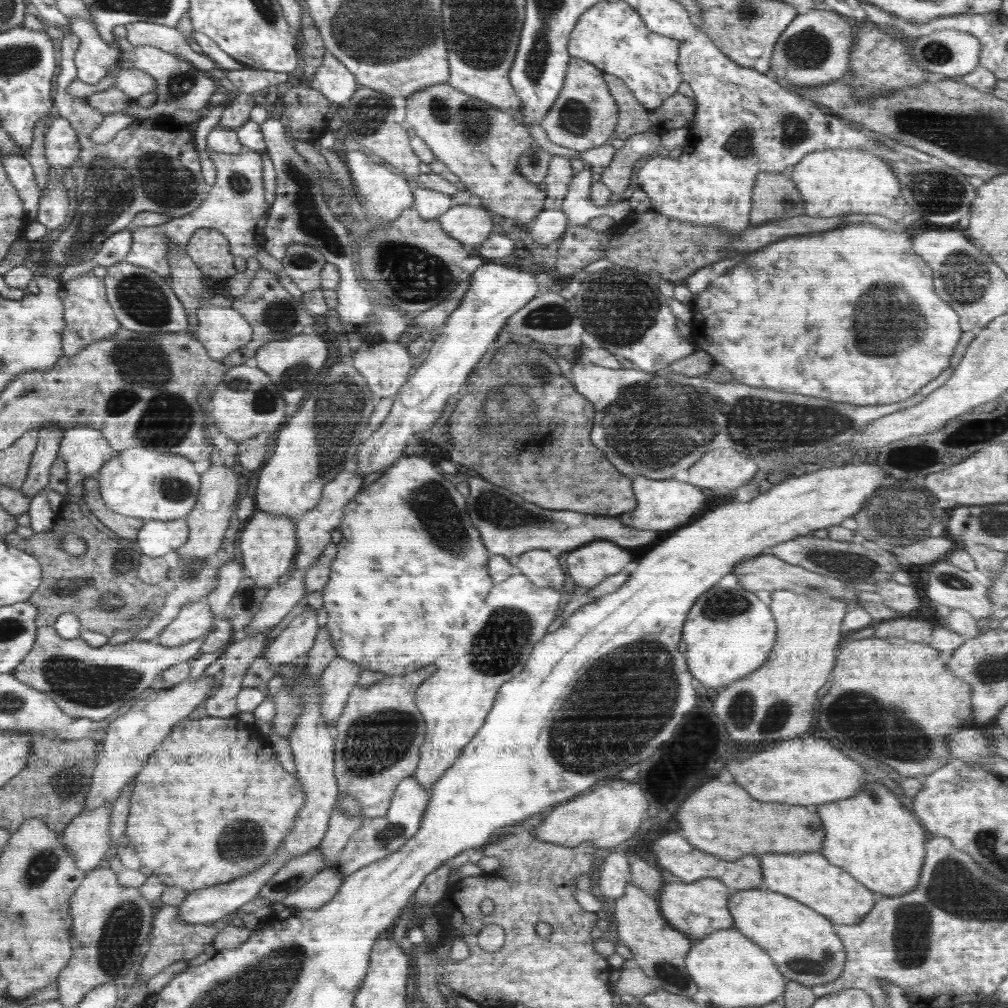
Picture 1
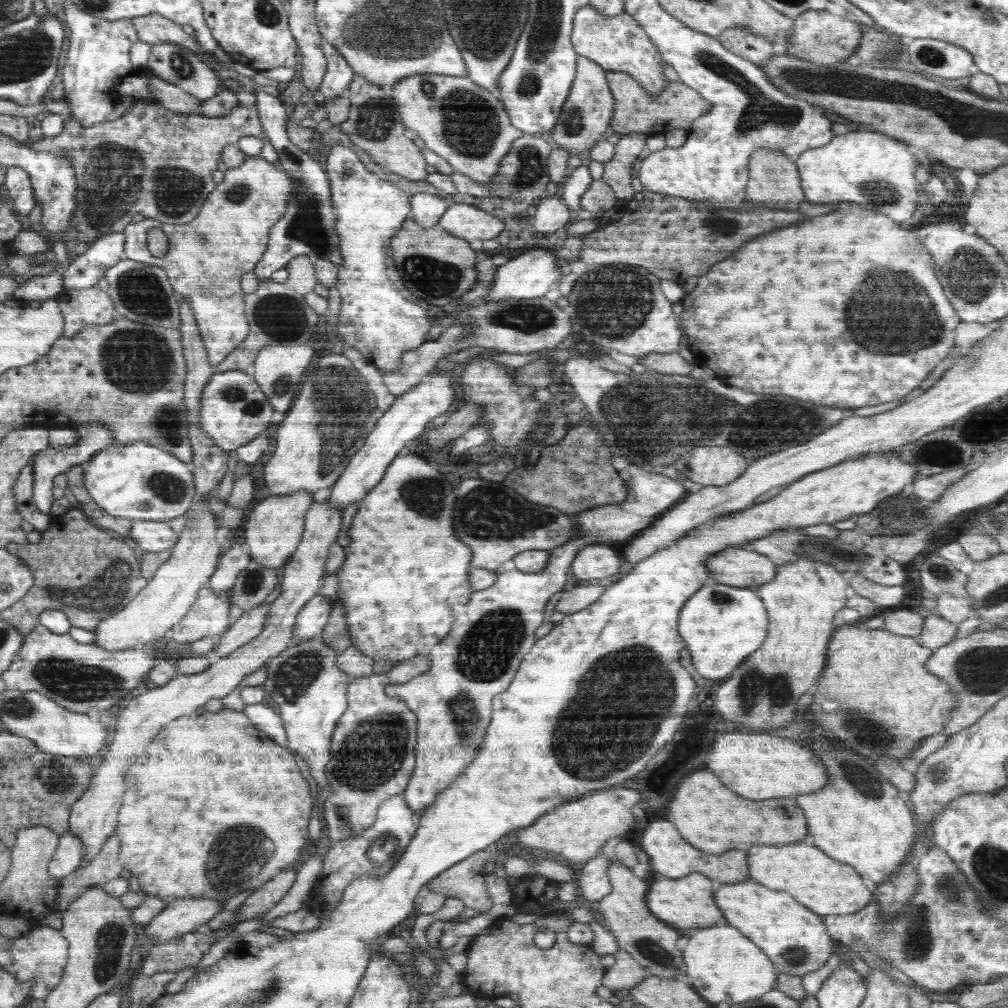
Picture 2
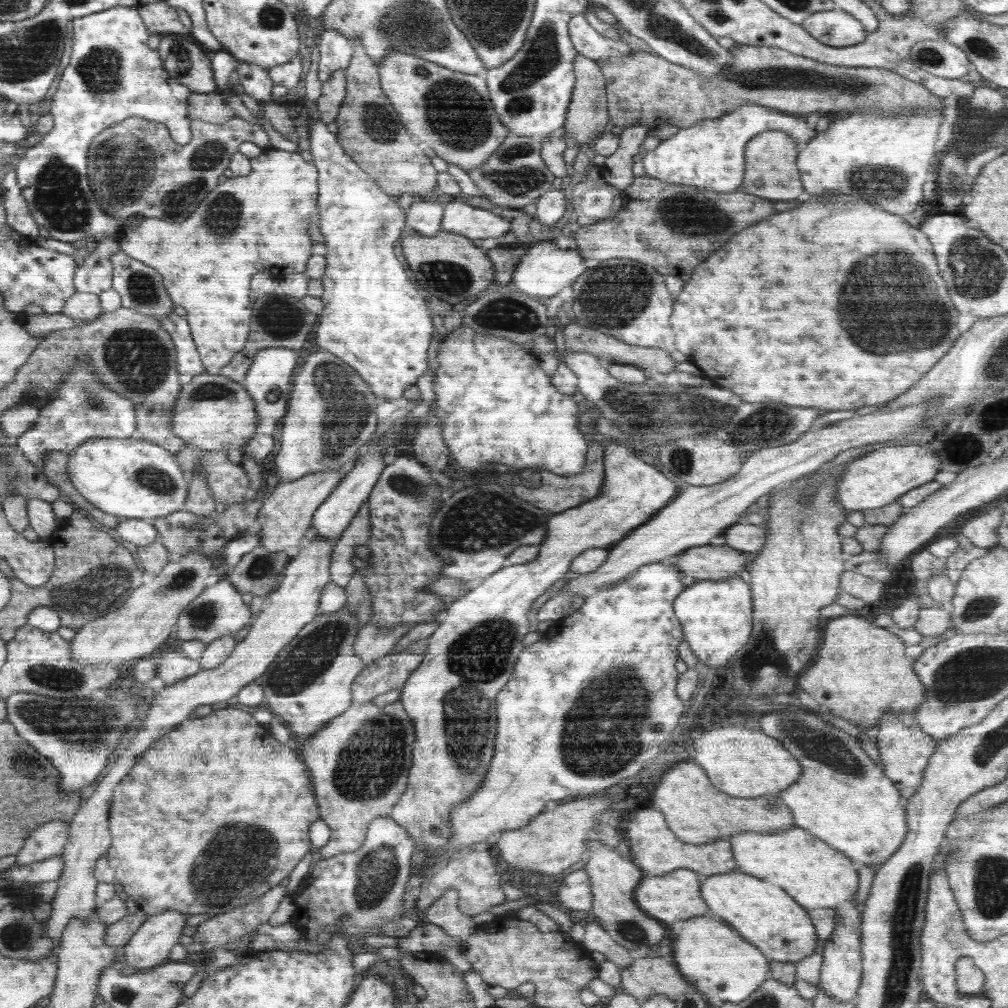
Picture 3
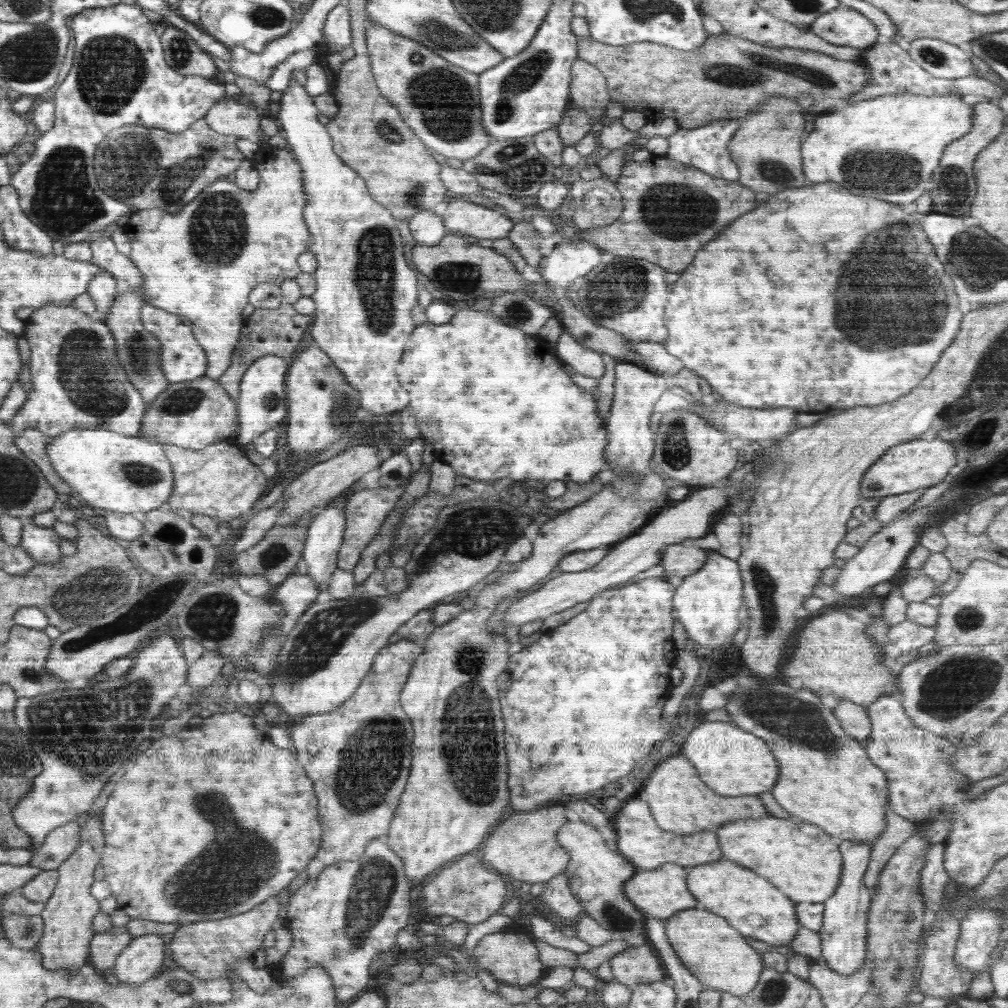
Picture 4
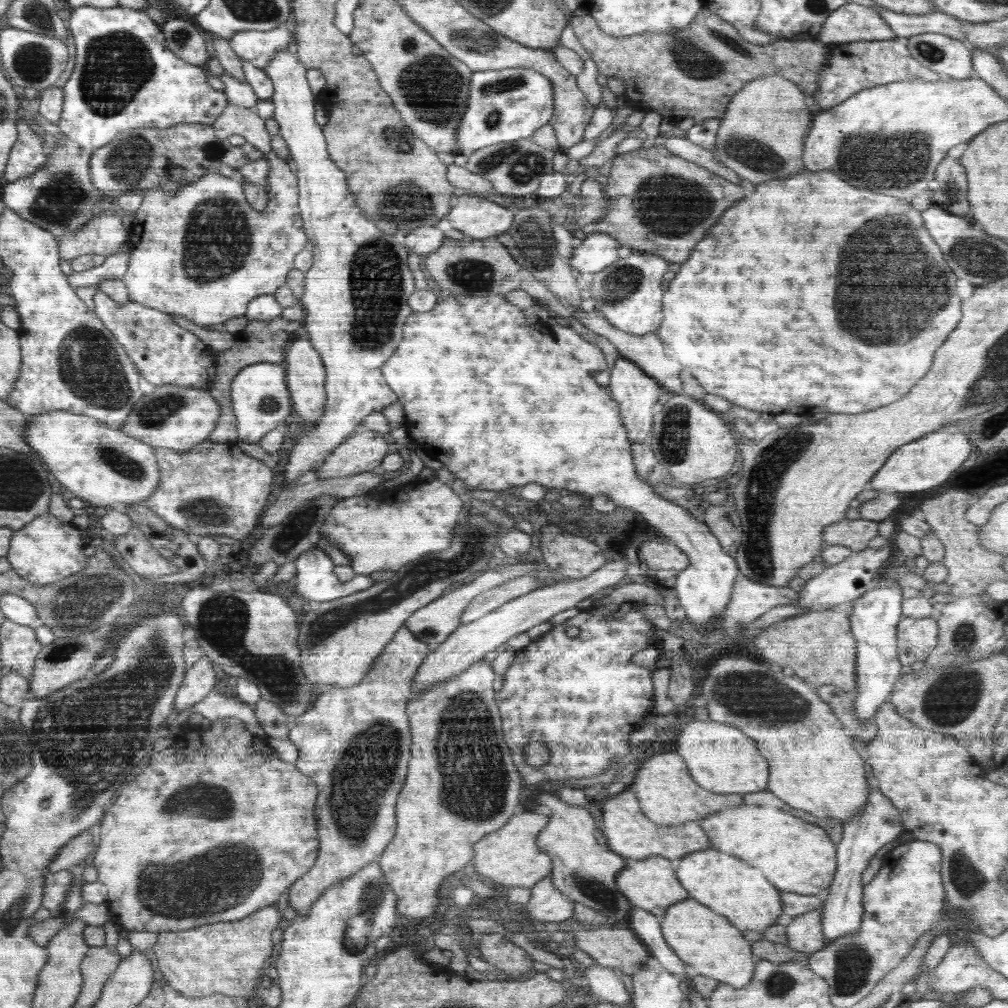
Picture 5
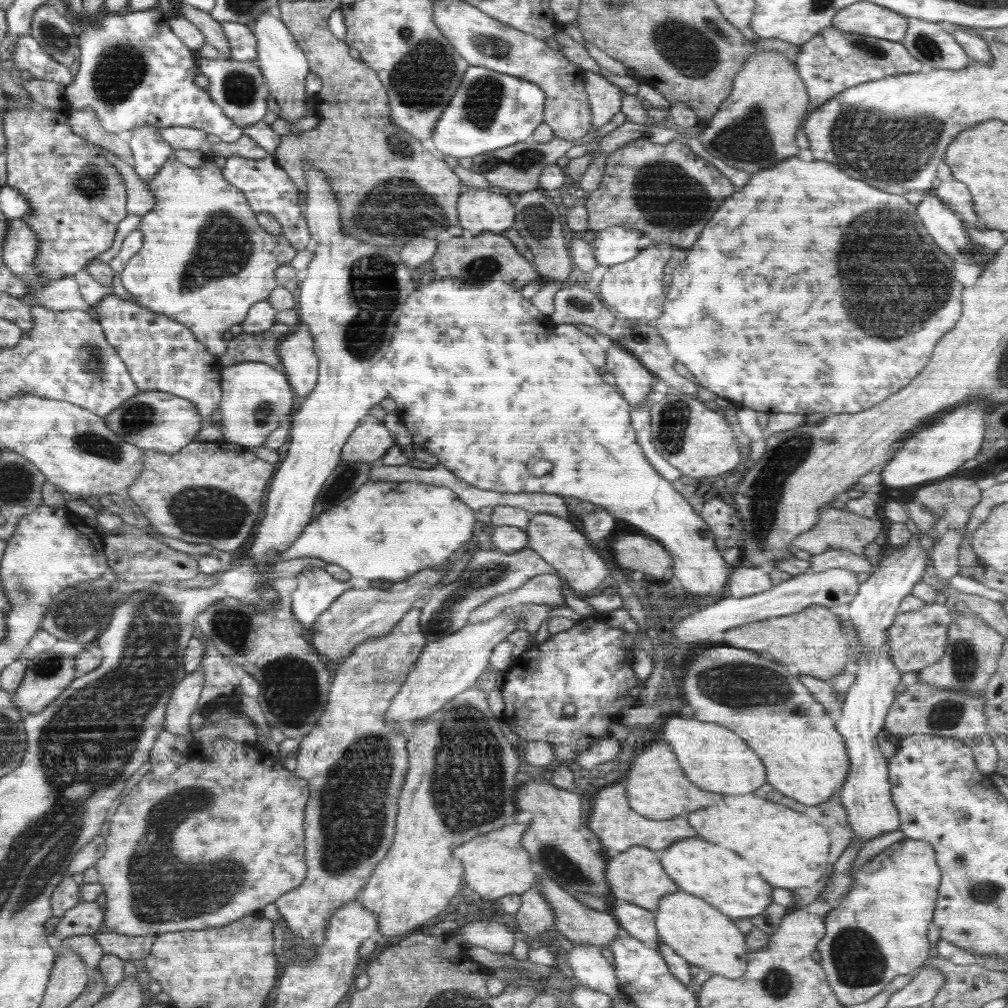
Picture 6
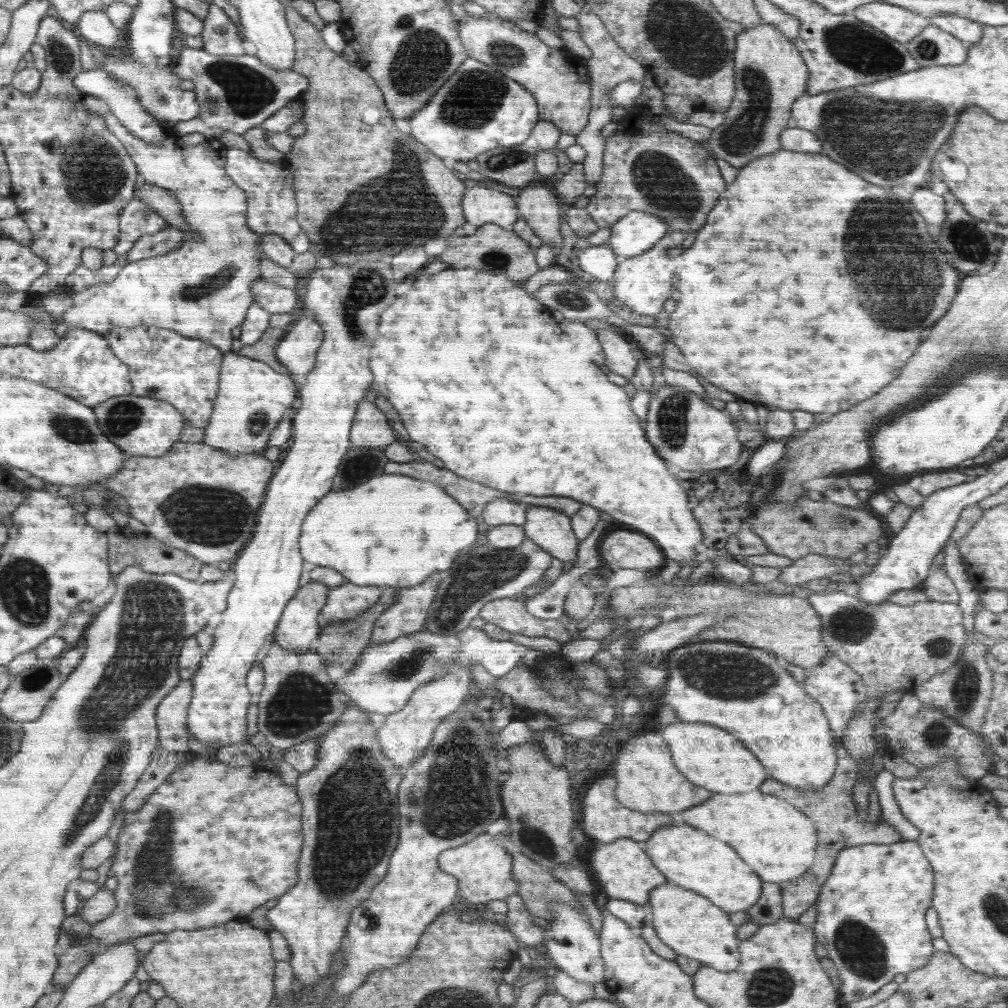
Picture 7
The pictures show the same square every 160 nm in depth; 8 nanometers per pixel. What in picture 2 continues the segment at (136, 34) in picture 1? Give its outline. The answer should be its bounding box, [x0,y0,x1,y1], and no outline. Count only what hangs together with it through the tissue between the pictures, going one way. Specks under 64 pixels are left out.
[131,13,202,56]

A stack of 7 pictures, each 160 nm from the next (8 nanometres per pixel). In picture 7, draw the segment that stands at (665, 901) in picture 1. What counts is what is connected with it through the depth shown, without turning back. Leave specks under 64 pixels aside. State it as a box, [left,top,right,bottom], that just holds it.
[590,838,668,905]

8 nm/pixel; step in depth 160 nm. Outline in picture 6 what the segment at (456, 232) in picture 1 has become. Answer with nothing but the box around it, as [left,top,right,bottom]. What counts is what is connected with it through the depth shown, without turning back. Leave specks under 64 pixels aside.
[457,188,515,235]

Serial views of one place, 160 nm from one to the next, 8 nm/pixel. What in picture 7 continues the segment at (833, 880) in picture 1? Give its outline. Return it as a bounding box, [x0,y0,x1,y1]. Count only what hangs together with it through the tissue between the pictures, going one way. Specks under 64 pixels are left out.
[676,790,817,883]

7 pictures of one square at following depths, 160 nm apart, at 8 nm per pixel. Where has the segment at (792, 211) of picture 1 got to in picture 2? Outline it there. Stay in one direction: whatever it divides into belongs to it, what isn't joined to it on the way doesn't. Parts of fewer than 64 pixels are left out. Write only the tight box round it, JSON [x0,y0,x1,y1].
[746,149,805,210]

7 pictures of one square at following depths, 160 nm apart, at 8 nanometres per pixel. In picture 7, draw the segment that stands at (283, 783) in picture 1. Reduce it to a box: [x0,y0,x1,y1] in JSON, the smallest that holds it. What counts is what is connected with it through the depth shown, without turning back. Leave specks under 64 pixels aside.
[85,753,302,954]

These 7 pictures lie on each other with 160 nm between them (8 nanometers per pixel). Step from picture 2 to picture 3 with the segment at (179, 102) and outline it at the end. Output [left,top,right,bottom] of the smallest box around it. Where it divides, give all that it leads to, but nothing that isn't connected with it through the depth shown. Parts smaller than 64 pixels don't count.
[190,92,234,124]

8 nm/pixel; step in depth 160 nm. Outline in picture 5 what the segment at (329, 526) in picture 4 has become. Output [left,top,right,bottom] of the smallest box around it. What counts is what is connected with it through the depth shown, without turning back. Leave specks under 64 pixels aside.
[295,545,376,604]

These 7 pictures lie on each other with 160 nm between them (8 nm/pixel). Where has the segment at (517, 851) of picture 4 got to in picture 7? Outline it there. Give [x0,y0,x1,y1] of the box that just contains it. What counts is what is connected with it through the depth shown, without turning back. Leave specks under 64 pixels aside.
[441,833,518,906]

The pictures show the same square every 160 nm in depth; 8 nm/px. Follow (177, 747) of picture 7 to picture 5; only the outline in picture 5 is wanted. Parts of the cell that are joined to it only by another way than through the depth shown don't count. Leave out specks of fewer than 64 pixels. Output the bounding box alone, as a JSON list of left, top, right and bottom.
[177,656,216,710]

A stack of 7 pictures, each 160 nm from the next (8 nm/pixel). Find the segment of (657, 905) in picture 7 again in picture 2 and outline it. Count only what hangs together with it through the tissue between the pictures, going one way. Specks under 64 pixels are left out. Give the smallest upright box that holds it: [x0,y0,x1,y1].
[682,926,780,1005]

